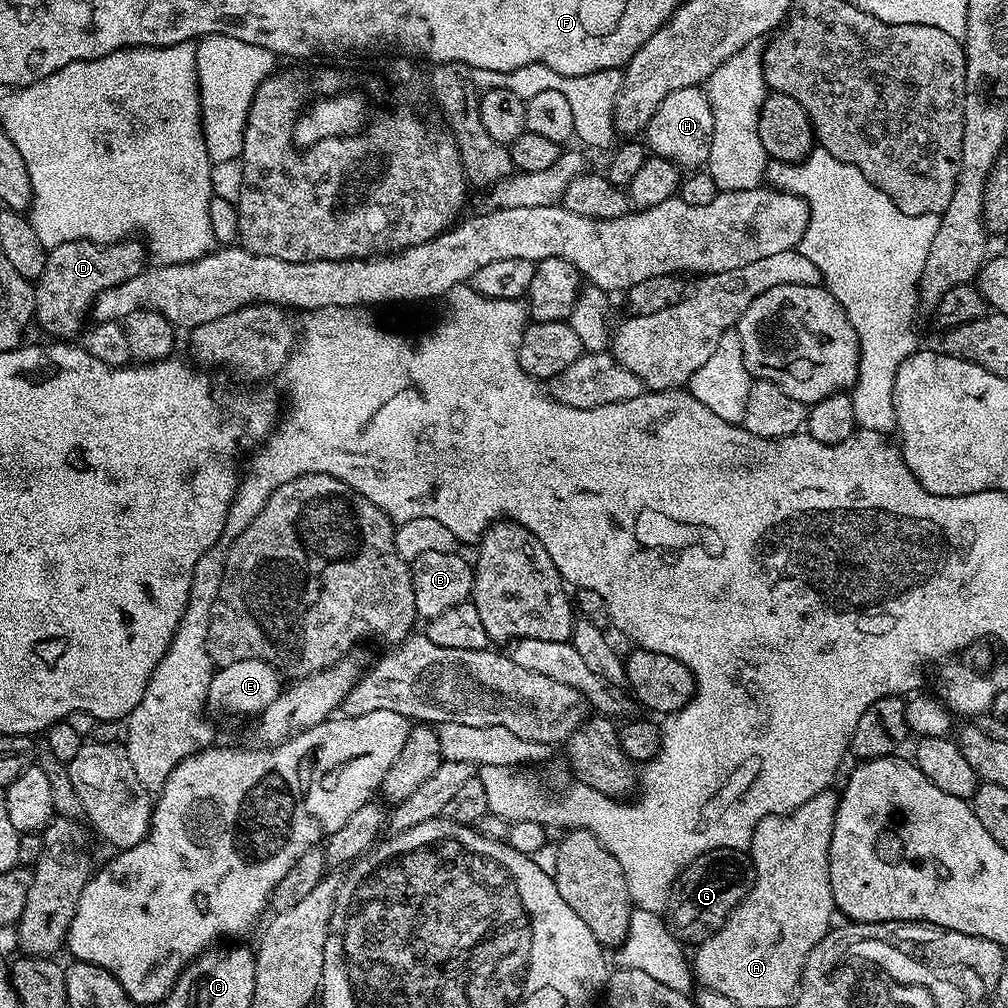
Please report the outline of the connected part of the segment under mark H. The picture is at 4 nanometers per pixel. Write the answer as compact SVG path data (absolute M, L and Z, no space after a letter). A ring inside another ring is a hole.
M700 86L674 90L674 94L666 94L666 98L662 98L658 110L654 110L650 118L646 147L651 155L666 158L681 170L700 170L707 165L713 134L714 114L707 91Z

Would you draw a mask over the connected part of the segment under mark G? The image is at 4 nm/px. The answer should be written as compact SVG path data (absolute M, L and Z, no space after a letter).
M719 848L702 854L676 877L668 899L666 923L669 931L685 945L699 946L725 924L728 916L750 894L756 871L747 851Z

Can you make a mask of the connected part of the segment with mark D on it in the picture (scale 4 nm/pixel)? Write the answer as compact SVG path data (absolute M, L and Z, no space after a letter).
M136 238L121 240L118 244L95 244L89 240L75 240L54 246L48 253L46 266L39 280L34 284L35 323L40 323L52 338L79 337L85 327L84 316L86 320L96 296L110 290L112 286L126 282L126 278L143 272L146 267L144 256L146 260L145 245Z

